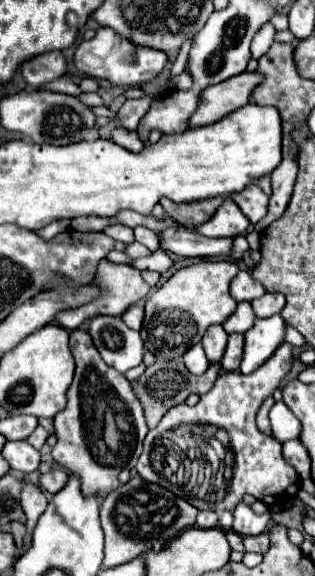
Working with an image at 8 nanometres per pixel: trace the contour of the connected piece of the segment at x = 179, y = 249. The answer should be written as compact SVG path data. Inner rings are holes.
M184 227L158 233L160 247L180 257L230 257L232 239L208 239Z

